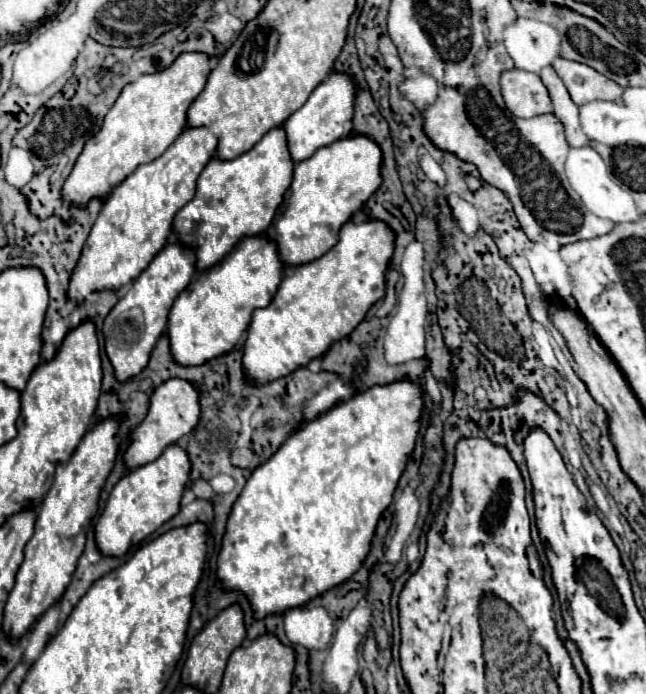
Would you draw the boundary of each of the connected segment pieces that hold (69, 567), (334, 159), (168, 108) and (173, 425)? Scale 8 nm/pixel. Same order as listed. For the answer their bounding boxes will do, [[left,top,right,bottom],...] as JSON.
[[5,417,117,639],[265,135,381,267],[61,53,211,207],[123,379,199,471]]

